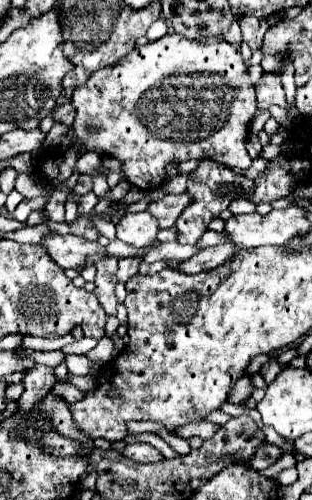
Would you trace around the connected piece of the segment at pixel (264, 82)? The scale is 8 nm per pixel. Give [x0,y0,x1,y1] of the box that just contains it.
[256,71,290,109]

